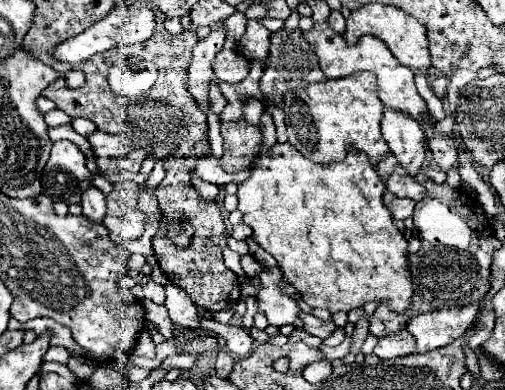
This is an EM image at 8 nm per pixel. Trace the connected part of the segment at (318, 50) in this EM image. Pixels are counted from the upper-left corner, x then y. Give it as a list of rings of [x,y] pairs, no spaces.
[[[315,22],[311,30],[303,32],[303,38],[315,48],[315,56],[319,56],[319,66],[327,78],[343,78],[343,76],[349,76],[361,70],[371,70],[377,74],[377,92],[385,106],[397,108],[413,116],[415,120],[421,120],[425,116],[427,104],[423,102],[423,98],[419,96],[413,84],[413,70],[399,64],[395,56],[391,56],[391,50],[381,40],[375,40],[375,36],[363,36],[359,44],[349,46],[343,40],[343,36],[329,26],[329,22],[321,22],[321,24]]]

